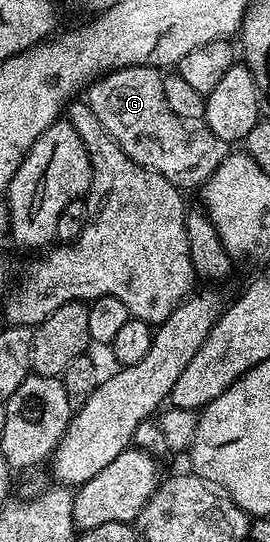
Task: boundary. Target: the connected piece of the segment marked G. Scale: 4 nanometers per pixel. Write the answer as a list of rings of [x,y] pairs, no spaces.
[[[137,64],[131,68],[118,68],[114,72],[107,72],[105,76],[99,76],[89,88],[85,89],[84,100],[89,104],[92,114],[108,130],[110,137],[117,142],[120,150],[128,154],[132,162],[168,178],[179,190],[186,188],[197,189],[205,185],[206,179],[210,177],[220,162],[230,155],[231,145],[224,143],[216,134],[199,130],[193,132],[191,125],[185,120],[181,120],[168,106],[168,98],[164,98],[164,82],[162,81],[163,73],[156,68],[148,68],[144,64]]]

